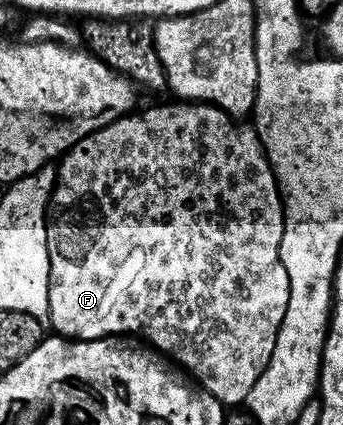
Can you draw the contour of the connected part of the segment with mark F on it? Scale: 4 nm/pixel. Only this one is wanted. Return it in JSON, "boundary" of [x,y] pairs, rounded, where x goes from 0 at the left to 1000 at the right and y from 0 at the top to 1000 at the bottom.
{"boundary":[[[510,245],[522,249],[464,249],[455,259],[429,259],[420,268],[385,264],[370,275],[286,306],[248,329],[224,336],[198,362],[187,362],[178,388],[166,400],[160,452],[149,461],[149,489],[143,496],[143,602],[149,605],[149,675],[143,678],[143,725],[149,765],[163,788],[192,791],[224,805],[292,805],[300,795],[332,798],[338,791],[402,791],[449,814],[466,833],[507,847],[548,882],[566,885],[630,941],[647,946],[653,958],[697,960],[720,944],[720,934],[749,913],[749,894],[784,866],[784,847],[796,847],[796,828],[808,819],[808,800],[819,781],[819,762],[831,753],[831,734],[843,734],[843,696],[848,671],[843,668],[843,640],[831,640],[831,621],[813,607],[819,602],[819,565],[831,546],[825,525],[825,459],[813,454],[813,426],[802,421],[802,407],[790,402],[790,379],[767,353],[767,332],[755,327],[755,308],[720,292],[700,292],[671,268],[641,259],[636,249],[612,245]]]}

